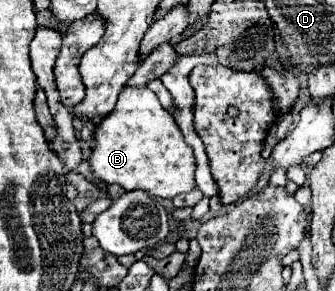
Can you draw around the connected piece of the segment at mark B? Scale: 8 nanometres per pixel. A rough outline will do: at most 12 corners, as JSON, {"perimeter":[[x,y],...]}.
{"perimeter":[[146,86],[98,126],[94,176],[174,198],[194,150]]}

